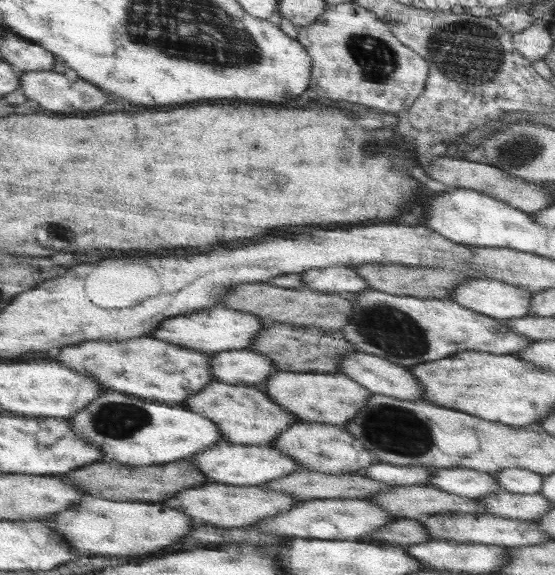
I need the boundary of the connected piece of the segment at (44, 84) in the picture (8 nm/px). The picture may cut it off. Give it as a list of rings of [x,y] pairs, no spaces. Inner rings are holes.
[[[54,69],[25,72],[22,76],[20,89],[26,91],[26,95],[37,101],[44,110],[58,114],[66,112],[66,115],[72,114],[72,112],[98,110],[106,106],[111,100],[110,94],[100,85],[82,77],[80,77],[80,80],[74,81],[67,74],[62,74]]]

